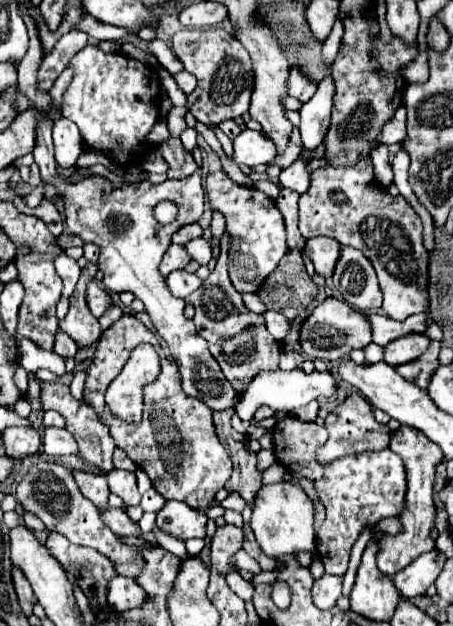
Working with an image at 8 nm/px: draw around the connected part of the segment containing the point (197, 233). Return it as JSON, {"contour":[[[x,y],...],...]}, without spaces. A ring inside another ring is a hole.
{"contour":[[[188,224],[188,226],[182,226],[174,236],[171,238],[172,244],[185,245],[188,240],[194,240],[194,238],[200,238],[202,236],[202,228],[200,224]]]}

